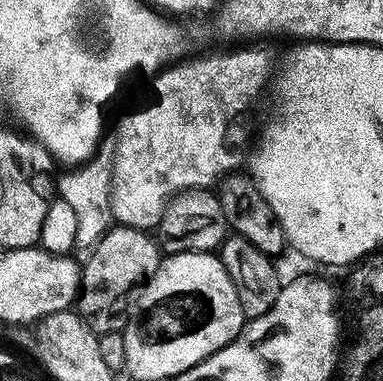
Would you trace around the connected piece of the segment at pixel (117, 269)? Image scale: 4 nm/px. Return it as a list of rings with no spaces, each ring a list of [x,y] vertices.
[[[117,225],[108,230],[87,256],[88,263],[83,263],[80,275],[79,316],[97,336],[119,335],[128,324],[134,295],[158,272],[162,251],[149,231]]]

